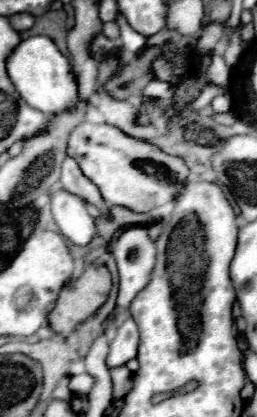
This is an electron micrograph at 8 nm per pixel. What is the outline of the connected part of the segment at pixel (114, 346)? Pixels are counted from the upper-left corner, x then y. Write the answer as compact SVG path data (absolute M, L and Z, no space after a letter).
M128 315L116 329L114 339L110 341L110 353L106 365L108 367L124 365L126 361L136 357L136 349L138 349L138 329L136 321L132 321L132 315Z

